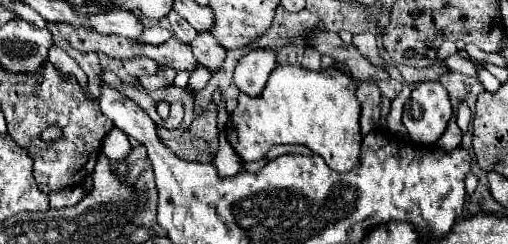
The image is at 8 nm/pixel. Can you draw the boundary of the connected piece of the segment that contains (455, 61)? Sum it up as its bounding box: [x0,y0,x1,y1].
[443,54,477,78]

